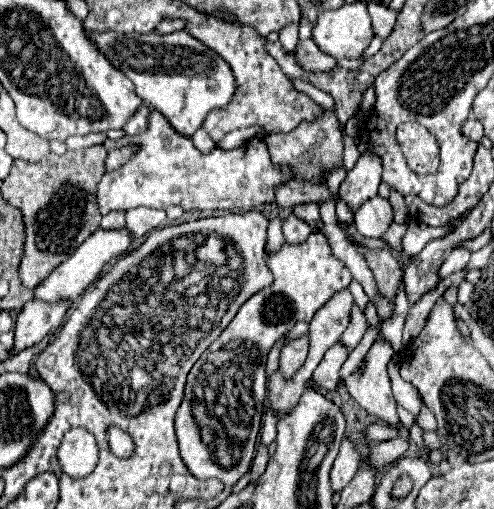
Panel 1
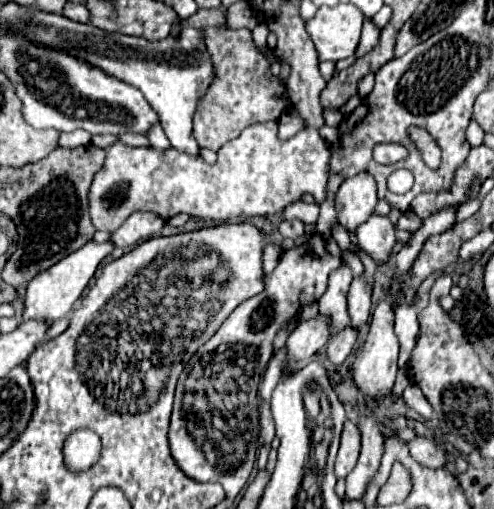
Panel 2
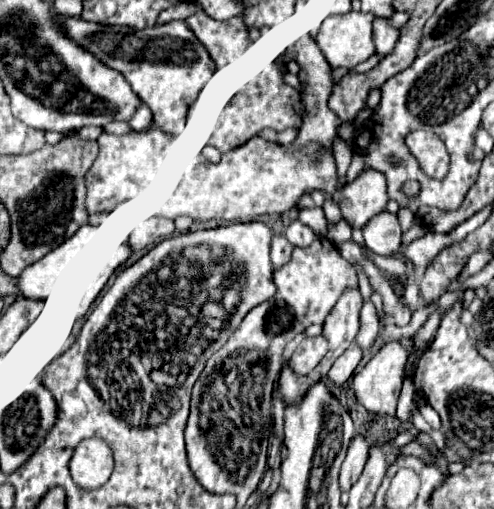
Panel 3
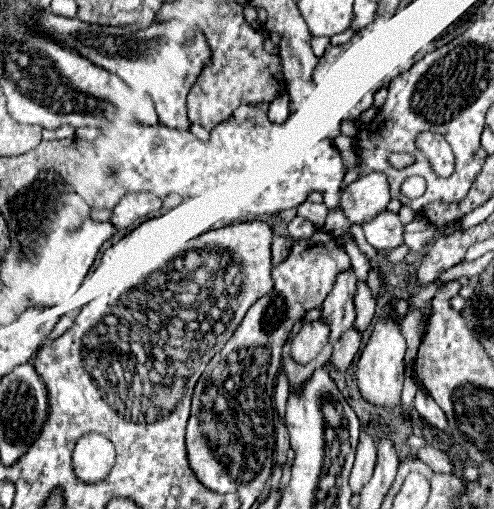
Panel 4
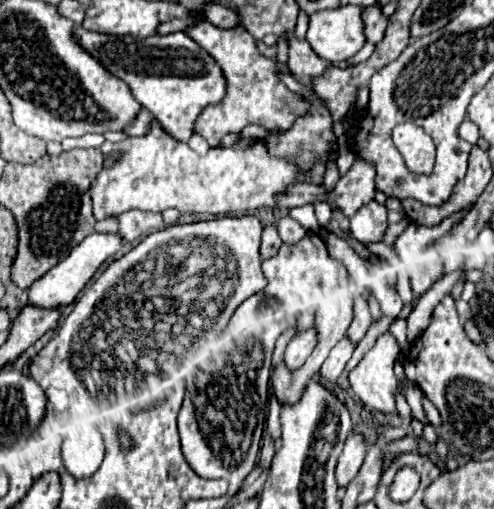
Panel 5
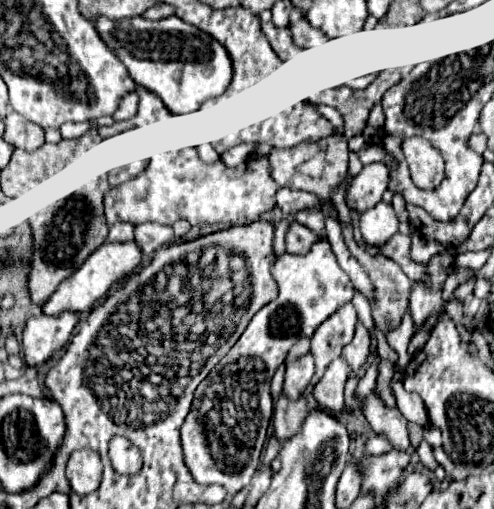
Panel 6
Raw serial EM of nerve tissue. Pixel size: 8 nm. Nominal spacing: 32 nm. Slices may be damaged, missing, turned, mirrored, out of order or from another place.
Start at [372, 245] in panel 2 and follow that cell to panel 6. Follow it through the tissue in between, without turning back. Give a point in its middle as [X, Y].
[378, 224]

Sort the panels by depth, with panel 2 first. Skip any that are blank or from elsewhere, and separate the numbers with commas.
2, 4, 3, 5, 1, 6

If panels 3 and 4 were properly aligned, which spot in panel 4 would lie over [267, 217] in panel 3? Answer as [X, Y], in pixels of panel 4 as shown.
[270, 212]

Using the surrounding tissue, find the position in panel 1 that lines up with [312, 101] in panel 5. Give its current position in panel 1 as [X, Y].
[316, 99]

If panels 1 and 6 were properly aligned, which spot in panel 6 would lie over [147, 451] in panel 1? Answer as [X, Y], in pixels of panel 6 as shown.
[151, 461]

